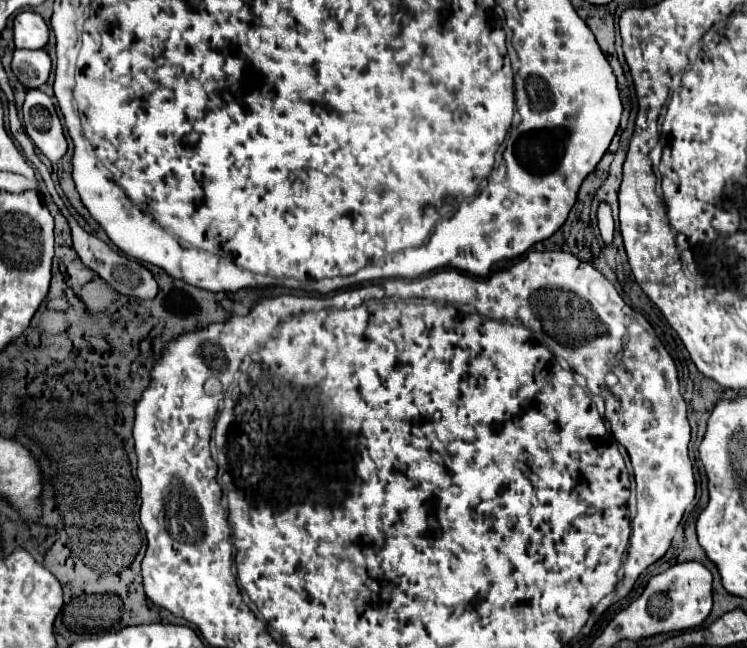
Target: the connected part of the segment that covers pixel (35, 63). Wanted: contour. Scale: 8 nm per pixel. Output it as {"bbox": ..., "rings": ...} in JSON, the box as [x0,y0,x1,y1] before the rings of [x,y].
{"bbox":[11,49,51,89],"rings":[[[15,49],[11,69],[25,87],[37,89],[49,79],[51,59],[43,49],[39,49],[39,51]]]}

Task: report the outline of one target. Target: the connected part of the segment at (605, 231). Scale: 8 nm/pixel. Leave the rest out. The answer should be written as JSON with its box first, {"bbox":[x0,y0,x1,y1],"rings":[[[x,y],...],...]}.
{"bbox":[597,203,613,245],"rings":[[[601,203],[599,209],[597,209],[597,219],[599,219],[599,231],[601,231],[601,237],[603,241],[609,245],[613,243],[613,217],[611,217],[611,207],[607,203]]]}

